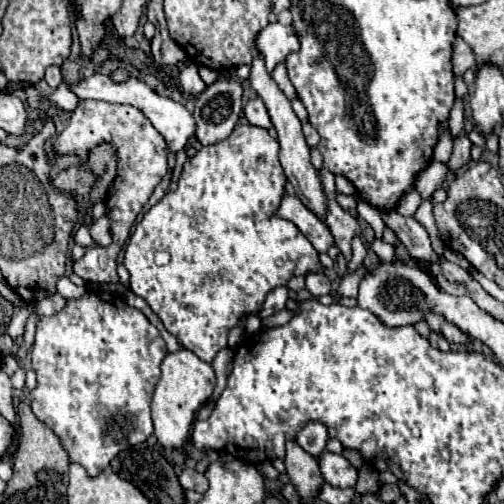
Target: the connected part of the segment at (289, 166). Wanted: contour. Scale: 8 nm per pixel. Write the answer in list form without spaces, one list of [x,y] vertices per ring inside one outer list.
[[[256,56],[254,62],[252,62],[252,68],[250,68],[250,86],[258,92],[258,96],[264,100],[266,108],[268,108],[268,114],[272,118],[272,124],[278,132],[278,142],[280,142],[280,164],[284,168],[284,174],[288,176],[290,182],[298,182],[298,190],[296,190],[296,196],[300,198],[300,202],[310,210],[314,212],[320,220],[326,218],[326,194],[322,190],[322,182],[316,174],[316,170],[312,168],[310,164],[310,148],[306,146],[304,142],[304,136],[302,136],[302,124],[300,120],[296,118],[296,114],[292,112],[292,106],[290,106],[290,100],[286,96],[282,96],[280,88],[274,84],[274,80],[270,80],[270,74],[266,72],[266,66],[262,64],[262,58]]]

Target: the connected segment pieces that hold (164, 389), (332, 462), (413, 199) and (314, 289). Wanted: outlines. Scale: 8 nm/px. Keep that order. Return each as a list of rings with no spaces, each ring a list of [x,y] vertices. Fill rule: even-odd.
[[[180,348],[176,352],[168,352],[162,360],[162,376],[156,384],[156,392],[152,398],[152,422],[154,436],[164,448],[180,448],[194,424],[196,412],[206,404],[216,386],[214,368],[208,362],[202,362],[194,352]]]
[[[324,450],[318,456],[318,462],[320,462],[320,472],[328,484],[334,484],[336,488],[348,488],[356,484],[358,470],[342,454]]]
[[[412,188],[412,190],[408,190],[408,192],[398,200],[396,212],[402,214],[402,216],[414,216],[416,210],[418,210],[418,206],[420,206],[420,202],[422,202],[422,196]]]
[[[308,272],[306,274],[306,290],[312,294],[312,296],[324,296],[324,294],[330,294],[330,280],[324,272]]]

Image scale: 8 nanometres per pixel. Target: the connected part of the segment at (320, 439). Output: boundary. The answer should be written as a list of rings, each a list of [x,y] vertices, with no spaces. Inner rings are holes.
[[[308,422],[296,436],[296,442],[312,456],[318,456],[324,448],[326,448],[326,442],[328,442],[328,428],[326,424],[322,422]]]

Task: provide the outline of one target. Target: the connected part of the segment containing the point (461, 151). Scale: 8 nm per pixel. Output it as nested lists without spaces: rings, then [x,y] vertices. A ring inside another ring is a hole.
[[[454,140],[454,152],[448,162],[448,168],[460,170],[462,166],[466,166],[470,162],[470,148],[472,148],[470,140]]]

